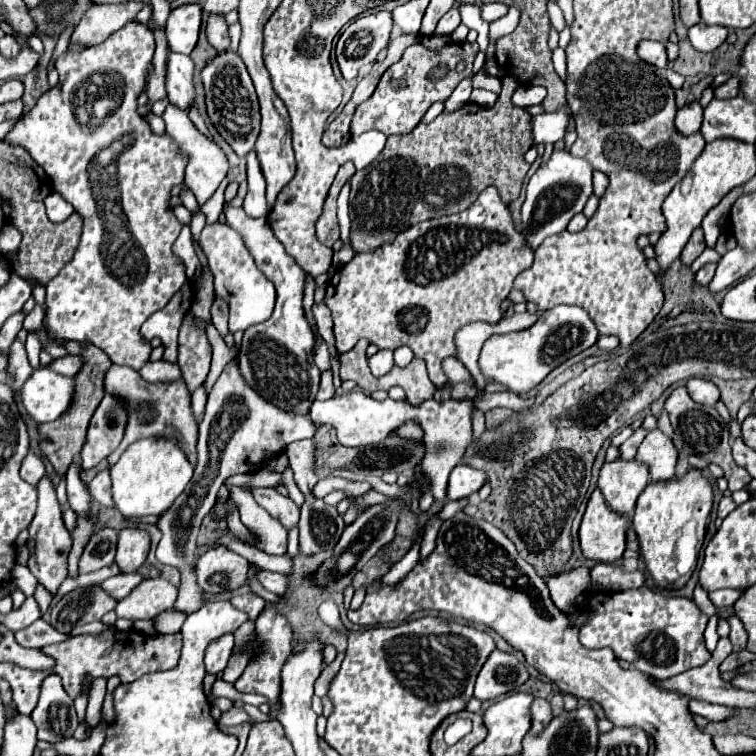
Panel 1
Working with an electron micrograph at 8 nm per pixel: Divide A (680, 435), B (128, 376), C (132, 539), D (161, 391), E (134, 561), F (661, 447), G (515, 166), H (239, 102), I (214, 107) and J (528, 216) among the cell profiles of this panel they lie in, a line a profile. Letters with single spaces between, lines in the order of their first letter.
A
B D
C E
F
G
H I
J

